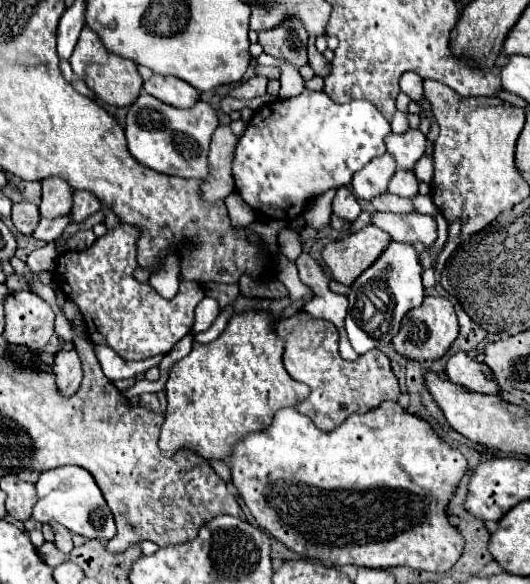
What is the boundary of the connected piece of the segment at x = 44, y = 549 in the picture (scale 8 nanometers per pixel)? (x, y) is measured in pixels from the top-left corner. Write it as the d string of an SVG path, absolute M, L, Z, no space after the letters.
M44 543L44 545L38 549L38 555L40 555L50 567L58 567L58 565L66 559L66 555L64 555L54 543Z

